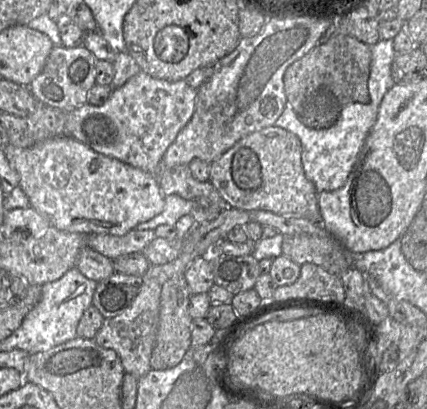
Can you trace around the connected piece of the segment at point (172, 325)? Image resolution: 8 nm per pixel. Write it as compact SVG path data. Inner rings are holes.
M184 274L175 275L162 285L160 315L156 342L150 358L153 370L164 370L176 366L192 349L192 317L189 314L191 292Z

